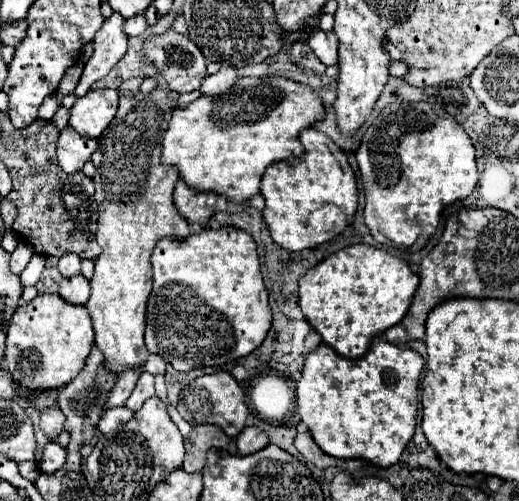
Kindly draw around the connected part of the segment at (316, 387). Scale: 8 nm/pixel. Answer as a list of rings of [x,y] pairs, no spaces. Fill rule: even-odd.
[[[375,339],[361,359],[345,359],[329,345],[319,345],[305,357],[303,377],[295,387],[297,413],[309,427],[315,443],[337,459],[363,459],[377,467],[391,467],[399,461],[405,445],[411,441],[417,425],[417,387],[425,359],[413,349],[399,349],[393,343]]]

